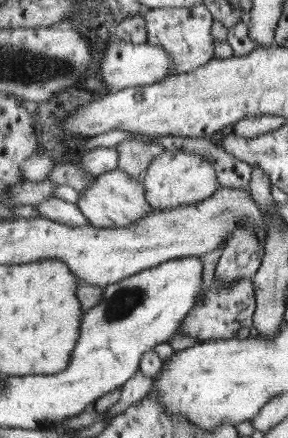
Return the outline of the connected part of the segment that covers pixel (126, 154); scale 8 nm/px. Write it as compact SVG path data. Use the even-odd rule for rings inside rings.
M139 138L122 141L116 147L119 156L117 168L140 179L152 160L164 151L164 147L154 141L142 141Z

